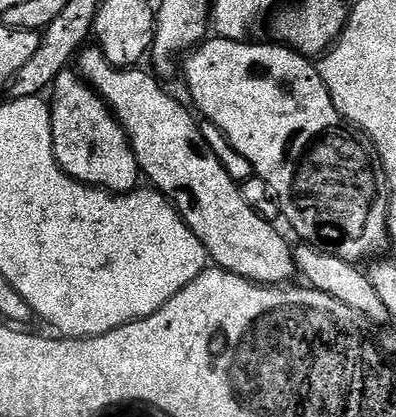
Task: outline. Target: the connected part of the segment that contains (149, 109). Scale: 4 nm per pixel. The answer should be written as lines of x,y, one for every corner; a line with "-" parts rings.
96,45
86,46
80,52
75,67
81,78
104,99
125,130
140,174
144,178
146,175
153,182
150,184
176,207
191,233
199,237
210,260
220,270
250,279
252,283
288,284
292,280
289,278
295,275
294,248
289,247
274,224
263,221
263,217
243,201
240,186
207,145
198,120
193,120
194,112
175,96
168,95
160,87
162,84
156,74
113,67

